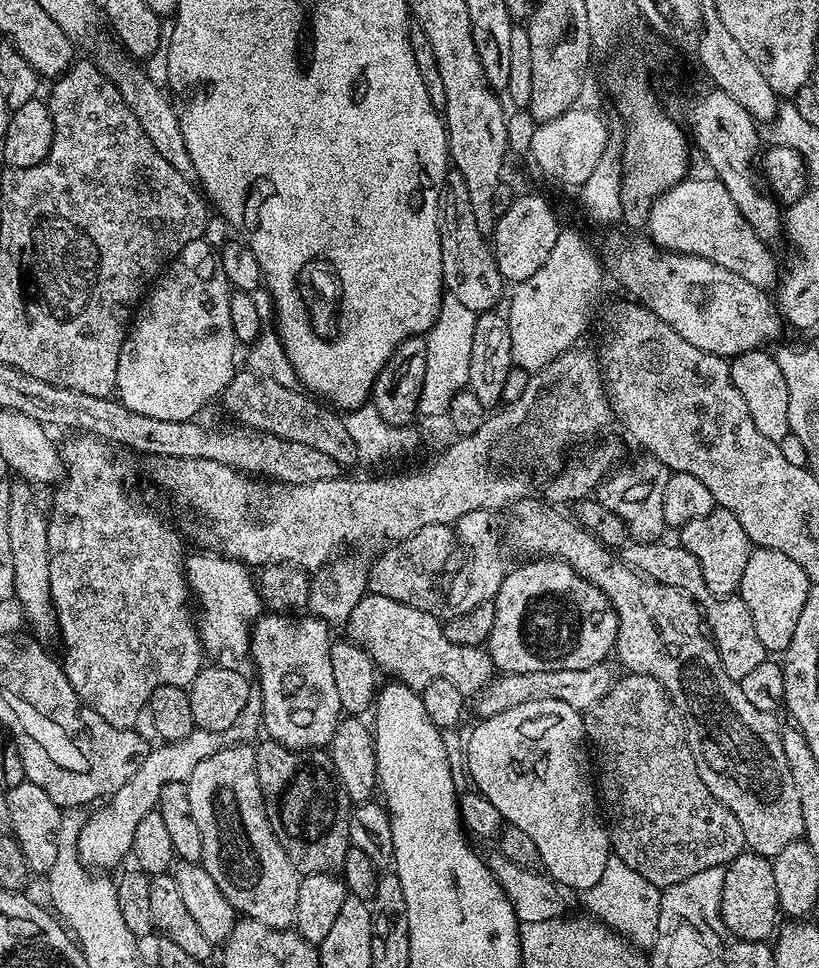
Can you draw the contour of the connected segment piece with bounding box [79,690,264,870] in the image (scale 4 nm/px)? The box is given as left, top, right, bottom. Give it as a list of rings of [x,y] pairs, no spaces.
[[[254,690],[245,708],[242,709],[242,714],[238,714],[234,726],[230,726],[228,730],[219,732],[195,727],[181,740],[161,743],[159,745],[161,748],[153,747],[149,751],[146,762],[138,766],[138,774],[134,774],[134,778],[130,778],[126,786],[112,793],[107,802],[101,803],[95,809],[97,812],[93,816],[89,815],[85,819],[79,838],[80,860],[94,870],[112,870],[108,868],[114,867],[123,856],[127,857],[131,853],[134,830],[138,827],[138,822],[142,822],[142,818],[146,818],[146,814],[159,805],[160,795],[167,784],[187,782],[190,774],[194,774],[194,766],[210,758],[210,754],[218,754],[218,750],[255,741],[261,735],[263,722],[264,699],[259,691]]]

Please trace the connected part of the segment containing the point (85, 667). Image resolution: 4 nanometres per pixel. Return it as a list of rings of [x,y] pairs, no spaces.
[[[76,434],[62,444],[62,455],[66,475],[62,486],[55,489],[56,497],[52,500],[52,512],[50,508],[50,519],[48,521],[48,549],[50,550],[50,592],[52,604],[56,608],[56,622],[58,625],[58,640],[64,643],[64,656],[62,655],[62,667],[70,686],[82,698],[90,710],[102,714],[106,722],[115,728],[132,728],[135,725],[138,714],[145,711],[152,693],[158,686],[185,687],[191,684],[192,679],[199,674],[200,669],[205,667],[206,653],[203,644],[200,643],[200,630],[194,619],[194,608],[190,603],[190,589],[188,577],[184,574],[186,563],[186,551],[184,552],[185,537],[175,532],[162,517],[148,508],[132,501],[128,493],[128,484],[124,481],[124,475],[128,468],[120,460],[112,457],[113,449],[107,440],[98,436],[87,434]]]

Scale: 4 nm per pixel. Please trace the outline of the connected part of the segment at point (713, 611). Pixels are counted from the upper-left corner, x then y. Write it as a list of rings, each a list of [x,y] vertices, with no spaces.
[[[657,542],[643,546],[629,546],[623,549],[622,559],[633,568],[663,584],[674,586],[691,596],[702,609],[707,631],[722,658],[722,666],[730,678],[741,680],[746,674],[753,672],[757,666],[762,666],[766,653],[758,633],[754,630],[754,618],[750,618],[750,610],[739,595],[713,596],[709,593],[706,578],[702,576],[702,566],[698,566],[698,558],[690,554],[690,550],[680,547],[679,543]]]

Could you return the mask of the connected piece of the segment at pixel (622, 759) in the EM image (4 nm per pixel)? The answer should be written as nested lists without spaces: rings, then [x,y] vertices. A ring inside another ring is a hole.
[[[628,672],[621,680],[619,677],[613,683],[611,690],[601,700],[594,702],[594,706],[590,706],[583,713],[583,717],[584,734],[594,749],[594,760],[598,765],[598,796],[602,801],[603,811],[606,813],[607,827],[610,829],[610,848],[619,860],[626,862],[626,866],[630,866],[630,870],[642,874],[642,878],[646,878],[646,882],[650,882],[658,890],[663,890],[694,874],[702,874],[702,870],[724,868],[731,860],[738,858],[740,852],[745,851],[744,835],[742,826],[738,826],[738,818],[734,818],[731,810],[722,802],[718,802],[718,798],[714,798],[714,794],[710,794],[706,782],[702,782],[702,774],[698,774],[696,759],[692,753],[692,747],[688,744],[688,731],[684,729],[684,719],[680,717],[679,710],[669,698],[668,691],[657,680],[646,674]]]

